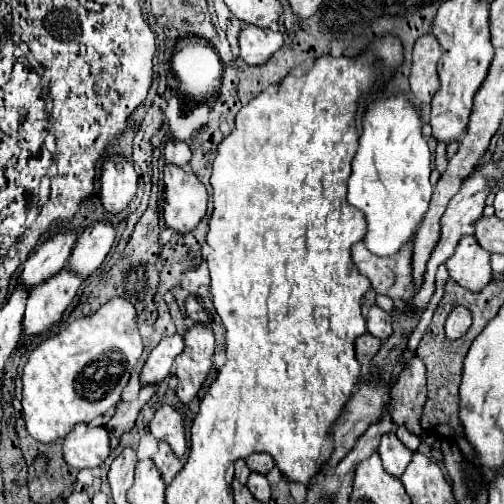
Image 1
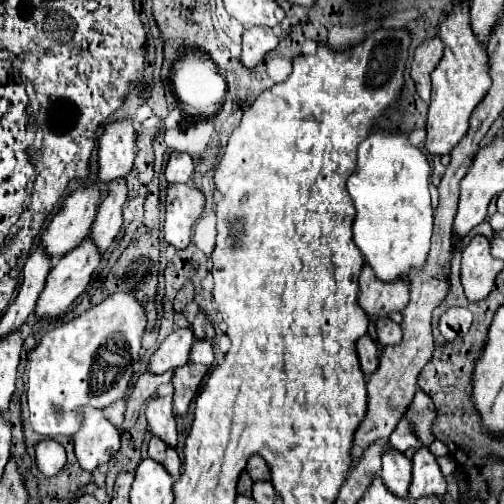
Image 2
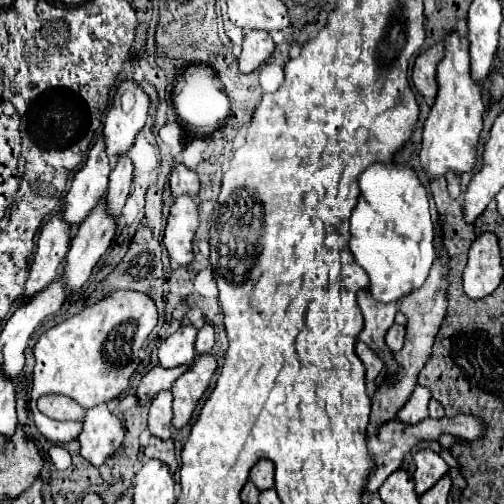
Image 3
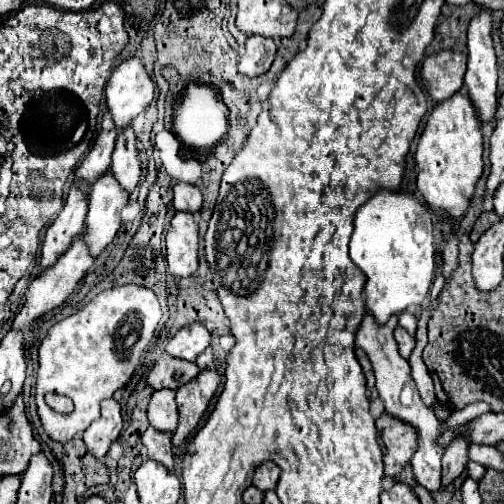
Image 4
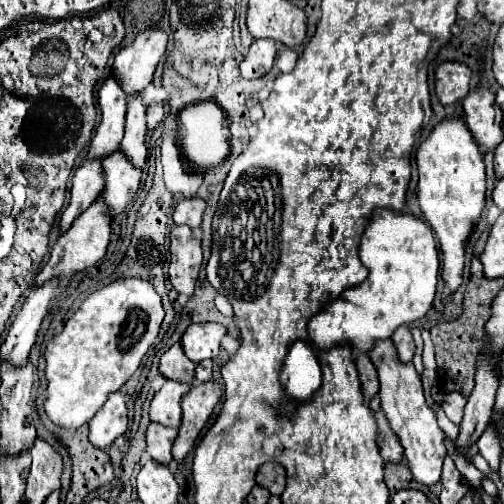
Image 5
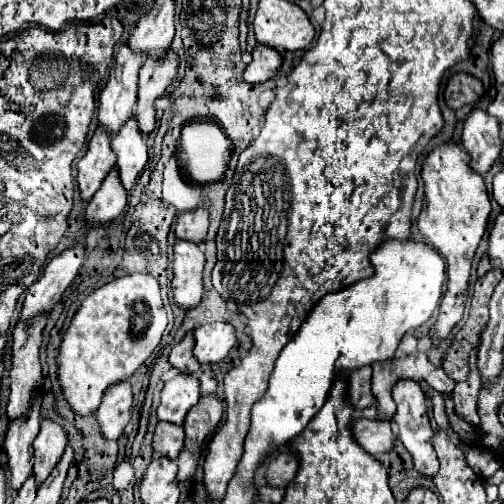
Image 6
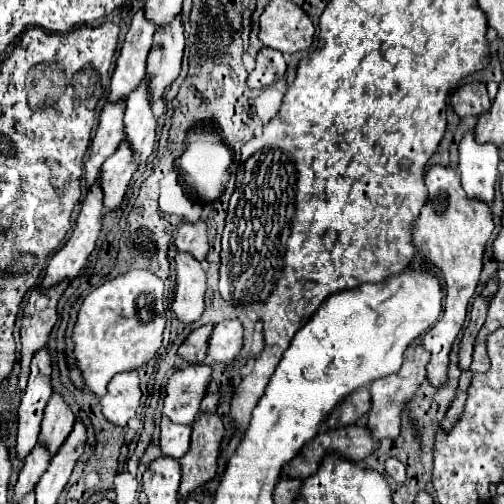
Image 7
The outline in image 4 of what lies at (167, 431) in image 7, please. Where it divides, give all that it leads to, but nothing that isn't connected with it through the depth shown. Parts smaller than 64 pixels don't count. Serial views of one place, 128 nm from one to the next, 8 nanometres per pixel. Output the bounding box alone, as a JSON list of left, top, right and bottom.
[142,428,174,470]

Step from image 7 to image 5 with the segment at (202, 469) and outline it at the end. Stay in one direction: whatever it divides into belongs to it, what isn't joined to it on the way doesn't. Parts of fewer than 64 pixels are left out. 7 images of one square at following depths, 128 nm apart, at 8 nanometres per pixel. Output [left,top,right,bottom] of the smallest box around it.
[172,380,222,460]

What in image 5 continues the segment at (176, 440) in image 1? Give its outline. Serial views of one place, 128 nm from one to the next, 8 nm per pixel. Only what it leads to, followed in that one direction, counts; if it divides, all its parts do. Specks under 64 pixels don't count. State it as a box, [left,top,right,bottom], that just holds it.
[150,380,188,428]

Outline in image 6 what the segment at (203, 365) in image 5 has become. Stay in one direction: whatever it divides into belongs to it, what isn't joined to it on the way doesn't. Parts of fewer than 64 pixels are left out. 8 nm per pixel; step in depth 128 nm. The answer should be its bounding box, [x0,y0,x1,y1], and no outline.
[198,366,216,396]

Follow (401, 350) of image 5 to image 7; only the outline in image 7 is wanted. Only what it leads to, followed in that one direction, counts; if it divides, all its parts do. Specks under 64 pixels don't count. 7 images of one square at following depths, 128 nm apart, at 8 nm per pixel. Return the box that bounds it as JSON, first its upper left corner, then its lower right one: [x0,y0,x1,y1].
[368,344,428,440]

